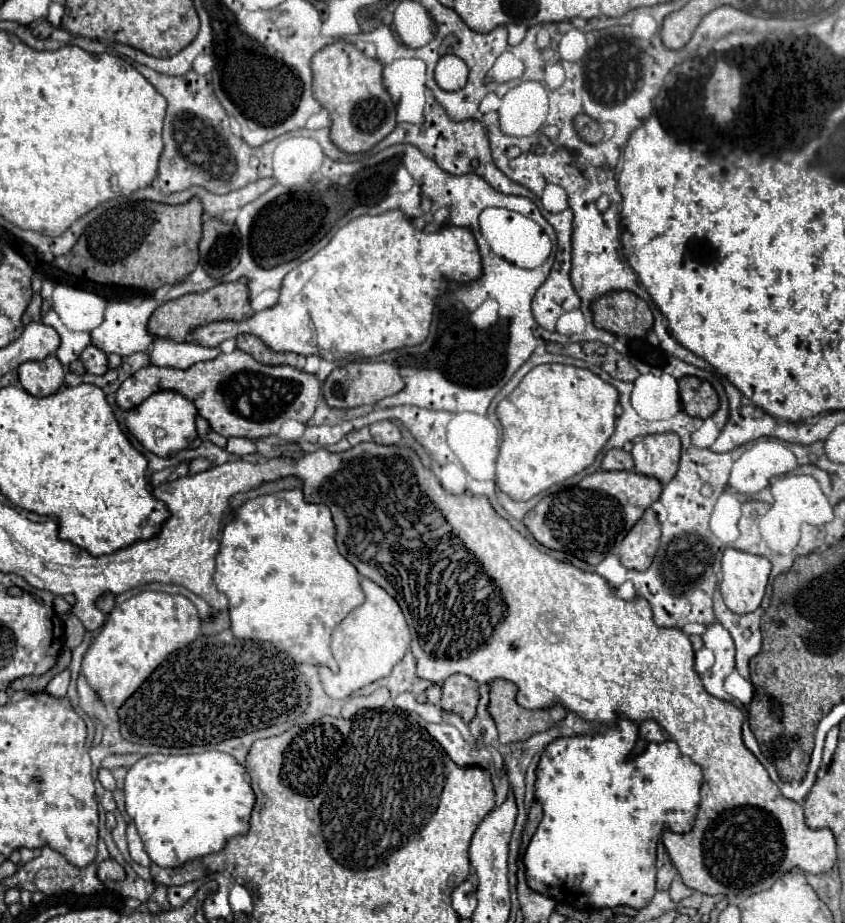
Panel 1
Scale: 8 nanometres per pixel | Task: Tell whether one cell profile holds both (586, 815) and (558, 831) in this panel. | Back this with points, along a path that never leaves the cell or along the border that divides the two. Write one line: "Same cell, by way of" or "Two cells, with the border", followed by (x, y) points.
Same cell, by way of (564, 831)

